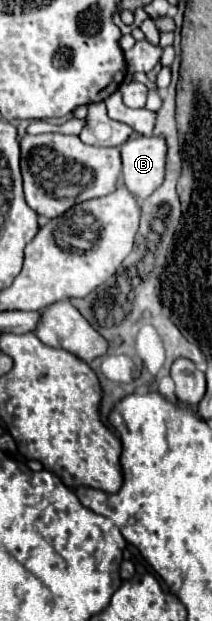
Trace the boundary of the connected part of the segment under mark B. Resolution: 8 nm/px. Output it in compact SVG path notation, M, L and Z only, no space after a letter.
M133 134L121 146L123 184L137 196L147 198L165 180L167 142L163 136Z

